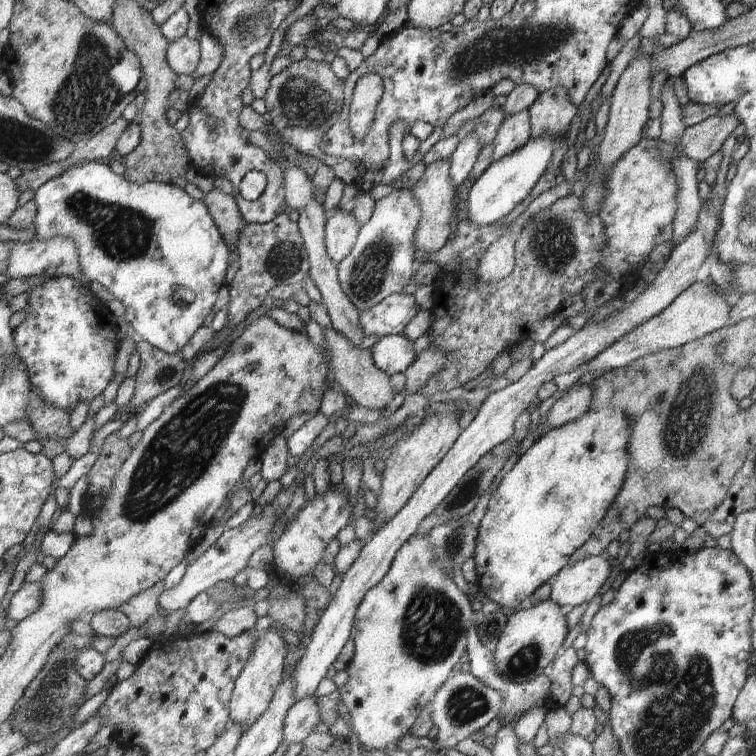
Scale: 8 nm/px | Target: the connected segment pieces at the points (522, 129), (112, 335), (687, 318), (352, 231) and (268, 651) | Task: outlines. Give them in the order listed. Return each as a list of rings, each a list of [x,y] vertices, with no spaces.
[[[528,111],[505,117],[496,133],[492,148],[492,162],[508,156],[522,148],[531,138],[531,122]]]
[[[68,276],[50,277],[44,286],[28,293],[26,320],[13,330],[14,346],[20,361],[28,370],[32,390],[44,398],[46,404],[54,404],[64,412],[71,413],[76,402],[91,403],[100,396],[114,376],[114,358],[119,349],[120,327],[106,304],[89,287]]]
[[[711,280],[696,281],[690,288],[681,292],[668,308],[665,308],[658,316],[650,318],[648,322],[640,324],[638,328],[624,334],[620,340],[605,348],[584,366],[585,371],[610,370],[628,366],[630,362],[638,360],[648,354],[660,352],[660,350],[678,348],[696,339],[703,338],[711,332],[720,330],[730,322],[730,307],[722,294],[718,294],[719,288]]]
[[[346,209],[336,210],[325,222],[325,248],[328,258],[336,265],[350,254],[356,244],[360,226],[354,214]]]
[[[275,624],[269,629],[261,631],[257,635],[258,640],[254,644],[254,650],[250,652],[250,658],[246,666],[242,668],[240,676],[236,678],[230,699],[229,724],[240,724],[242,736],[270,706],[276,687],[283,679],[284,659],[287,653],[286,642],[282,640]]]

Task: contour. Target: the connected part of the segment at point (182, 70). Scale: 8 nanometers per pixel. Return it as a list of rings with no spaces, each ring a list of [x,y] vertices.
[[[182,35],[166,48],[166,62],[179,75],[192,75],[200,60],[200,41]]]

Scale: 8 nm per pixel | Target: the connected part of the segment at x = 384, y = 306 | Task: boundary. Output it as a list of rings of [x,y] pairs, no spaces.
[[[398,293],[387,296],[374,308],[360,312],[360,328],[364,336],[400,334],[419,312],[413,295]]]

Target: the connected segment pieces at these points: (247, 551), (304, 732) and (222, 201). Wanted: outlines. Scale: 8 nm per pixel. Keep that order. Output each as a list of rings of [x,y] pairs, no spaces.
[[[256,515],[252,518],[249,517],[243,524],[234,529],[224,531],[214,545],[208,547],[204,554],[187,566],[185,574],[176,586],[170,589],[164,588],[164,592],[158,598],[158,610],[165,610],[172,616],[177,615],[179,612],[184,612],[197,594],[211,591],[227,580],[233,579],[240,570],[246,568],[250,556],[258,548],[266,546],[276,520],[276,517],[262,516],[260,518]]]
[[[306,696],[290,708],[284,719],[284,742],[302,742],[320,723],[320,708],[315,696]]]
[[[213,188],[201,199],[214,219],[222,234],[229,252],[237,250],[240,232],[245,227],[245,220],[238,210],[235,198],[221,189]]]

